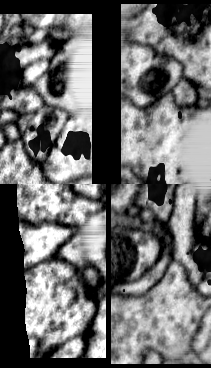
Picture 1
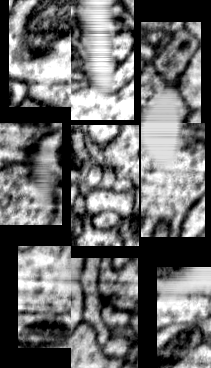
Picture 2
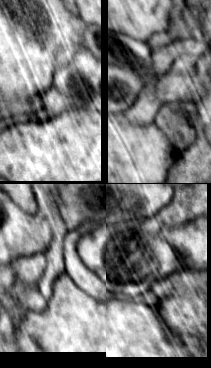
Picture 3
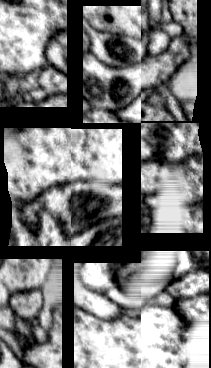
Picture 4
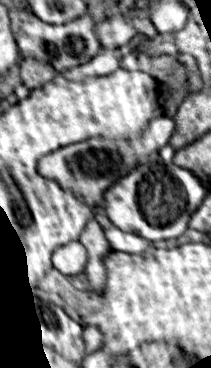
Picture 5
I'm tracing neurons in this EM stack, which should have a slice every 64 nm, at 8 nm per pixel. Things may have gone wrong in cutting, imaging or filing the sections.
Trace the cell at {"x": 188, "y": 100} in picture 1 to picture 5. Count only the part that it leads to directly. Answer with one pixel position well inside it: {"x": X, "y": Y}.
{"x": 35, "y": 74}

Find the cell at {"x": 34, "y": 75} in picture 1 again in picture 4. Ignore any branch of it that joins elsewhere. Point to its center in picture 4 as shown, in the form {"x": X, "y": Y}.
{"x": 160, "y": 41}

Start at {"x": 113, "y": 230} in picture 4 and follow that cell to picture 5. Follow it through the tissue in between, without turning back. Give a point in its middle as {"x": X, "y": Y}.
{"x": 156, "y": 199}

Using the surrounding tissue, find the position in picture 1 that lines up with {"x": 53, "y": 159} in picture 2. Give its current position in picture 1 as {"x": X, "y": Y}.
{"x": 92, "y": 253}

